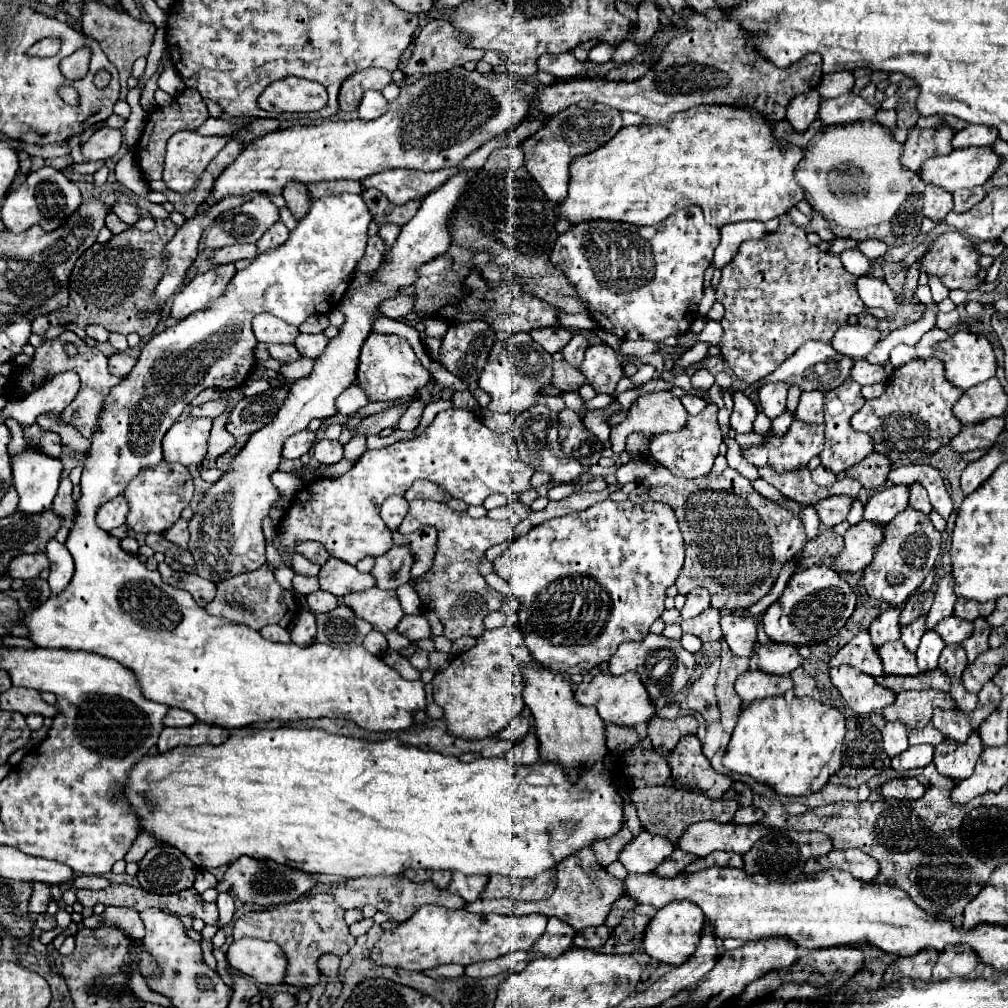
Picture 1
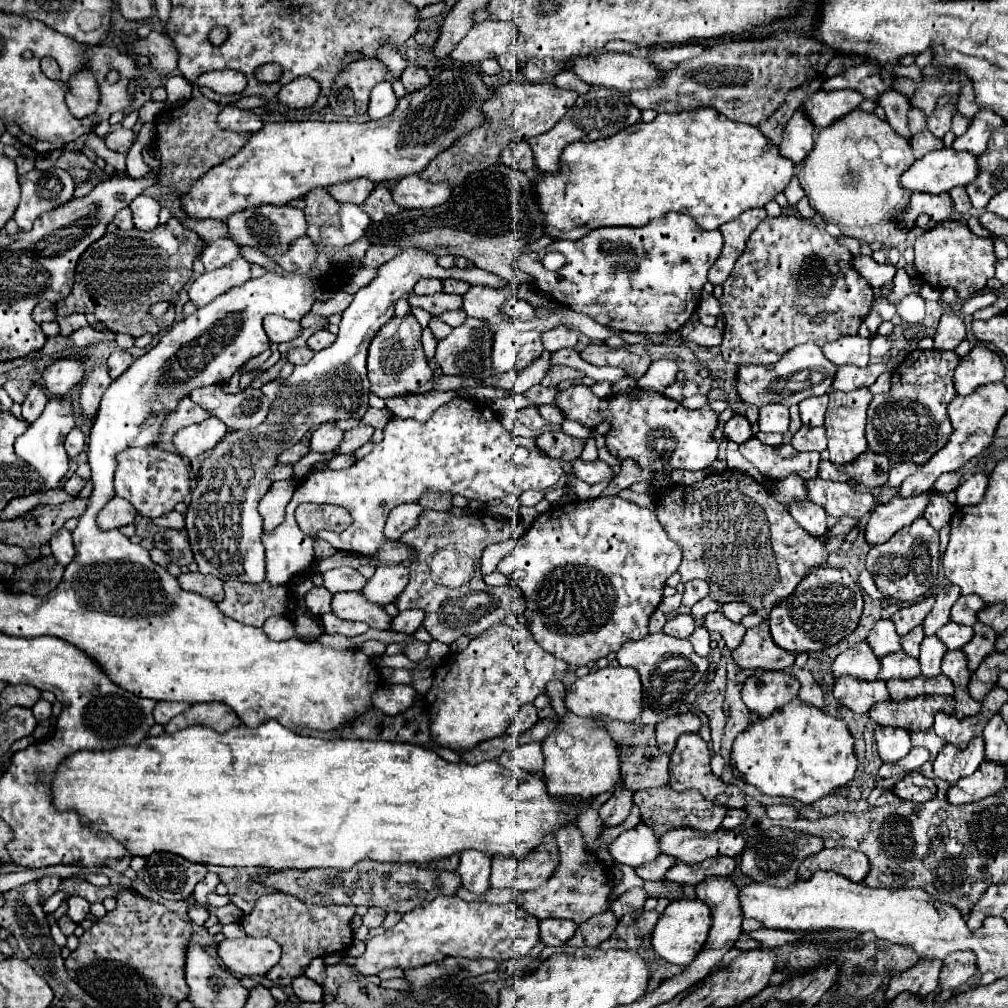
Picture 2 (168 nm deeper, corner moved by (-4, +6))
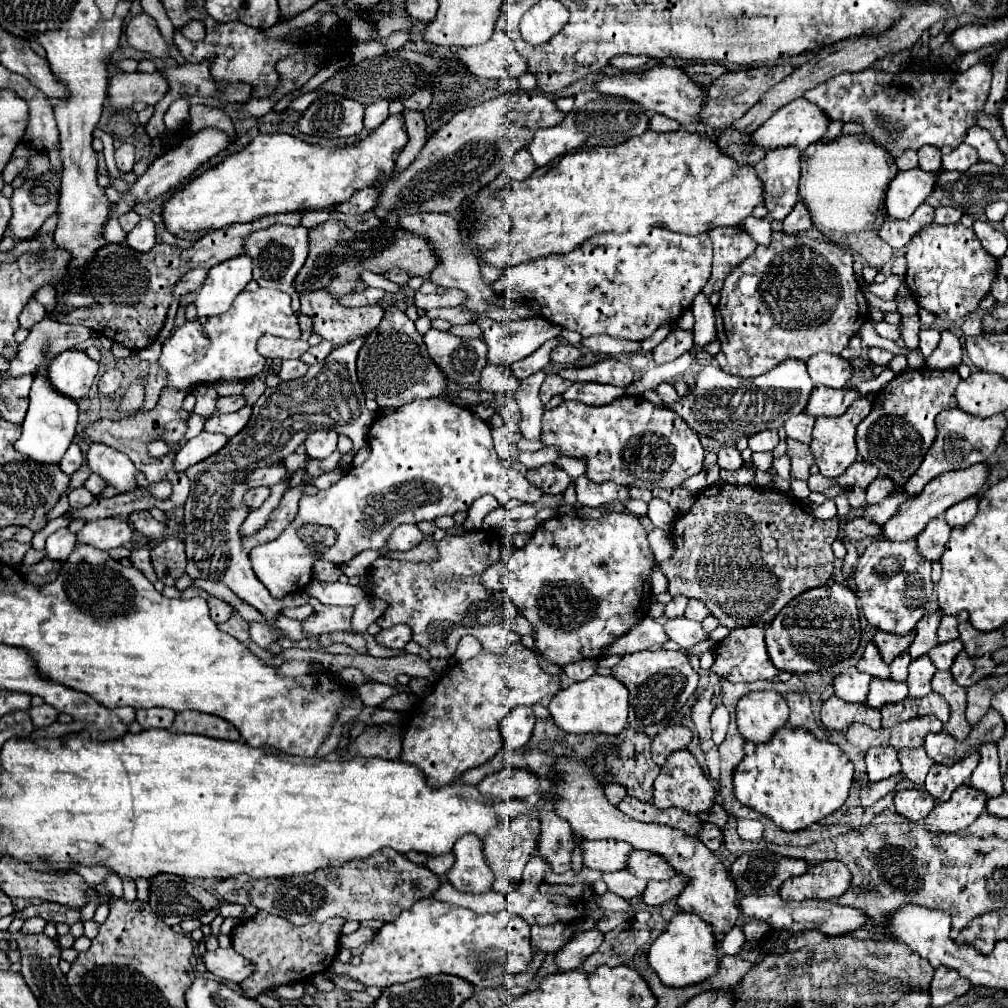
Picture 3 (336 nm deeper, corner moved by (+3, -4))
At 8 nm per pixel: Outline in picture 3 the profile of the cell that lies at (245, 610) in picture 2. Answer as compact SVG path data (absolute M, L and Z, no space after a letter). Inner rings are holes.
M233 608L231 618L229 618L227 622L219 624L219 628L221 628L223 632L231 634L233 638L237 638L239 642L247 642L247 640L249 640L249 622L247 622L247 620L243 620L243 618L241 618L241 614L239 614L235 608Z

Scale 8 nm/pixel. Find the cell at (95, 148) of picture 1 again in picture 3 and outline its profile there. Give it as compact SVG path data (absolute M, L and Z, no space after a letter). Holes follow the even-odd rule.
M121 144L117 150L115 150L115 162L117 162L117 168L121 172L131 172L133 170L133 164L135 164L135 146L133 144Z

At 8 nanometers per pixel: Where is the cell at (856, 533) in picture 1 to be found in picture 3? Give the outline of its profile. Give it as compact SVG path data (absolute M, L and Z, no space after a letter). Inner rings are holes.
M979 464L979 466L973 466L973 468L965 468L965 470L957 470L957 472L945 472L945 474L937 476L937 480L931 480L917 496L905 500L905 504L901 504L897 514L893 518L889 518L881 526L883 536L887 540L909 540L909 538L915 538L927 526L929 520L941 516L947 508L951 508L953 504L965 500L967 496L977 494L981 490L981 486L985 484L987 474L989 474L989 470L983 464Z

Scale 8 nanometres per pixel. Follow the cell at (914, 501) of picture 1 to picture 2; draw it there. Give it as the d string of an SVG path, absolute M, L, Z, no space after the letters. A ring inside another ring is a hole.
M934 494L928 508L926 508L926 512L924 512L924 518L930 522L930 526L934 530L940 530L942 526L946 526L952 520L954 510L956 510L956 506L946 496Z

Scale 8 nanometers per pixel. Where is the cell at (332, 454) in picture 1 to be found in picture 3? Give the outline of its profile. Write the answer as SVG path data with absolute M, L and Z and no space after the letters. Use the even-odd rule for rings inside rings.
M315 430L305 438L305 448L309 458L327 458L337 448L335 430Z

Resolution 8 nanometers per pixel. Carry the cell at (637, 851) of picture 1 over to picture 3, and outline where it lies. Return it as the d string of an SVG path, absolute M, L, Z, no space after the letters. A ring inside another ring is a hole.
M585 840L583 842L583 864L601 870L601 872L615 872L627 868L629 852L633 846L629 842L619 840Z

